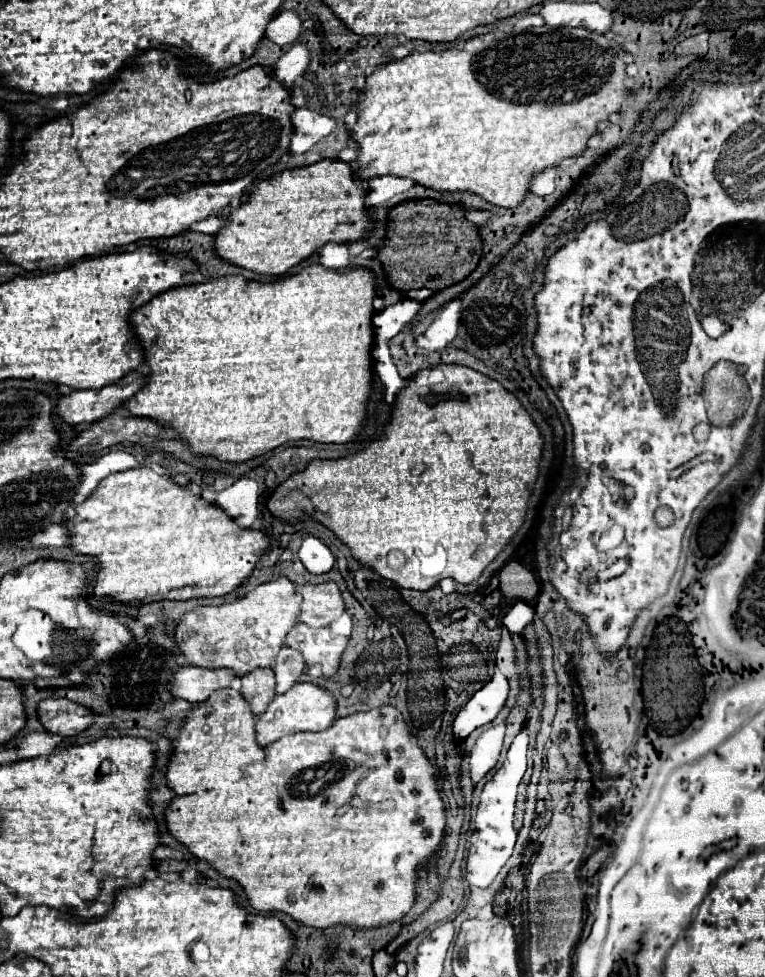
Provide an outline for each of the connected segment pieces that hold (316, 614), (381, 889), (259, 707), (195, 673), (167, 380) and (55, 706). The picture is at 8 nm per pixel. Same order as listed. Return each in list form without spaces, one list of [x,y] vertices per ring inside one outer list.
[[[334,581],[298,585],[298,593],[302,593],[302,617],[298,621],[310,627],[326,627],[346,611],[342,591]]]
[[[380,705],[370,711],[360,711],[348,717],[340,717],[324,731],[316,731],[316,733],[302,731],[290,737],[282,737],[266,747],[266,763],[254,763],[242,771],[228,773],[220,783],[216,783],[214,789],[206,789],[202,793],[192,793],[192,795],[176,795],[172,805],[166,811],[166,825],[170,833],[180,843],[188,845],[188,849],[198,859],[210,861],[214,869],[218,869],[222,875],[236,879],[244,887],[250,905],[258,913],[282,911],[288,913],[292,919],[316,929],[326,929],[334,925],[350,925],[354,929],[374,929],[374,927],[384,927],[394,921],[400,921],[414,907],[420,865],[428,861],[432,855],[436,855],[438,847],[444,841],[446,809],[438,785],[440,785],[438,767],[422,751],[422,747],[418,745],[418,737],[408,729],[402,713],[394,705]]]
[[[270,667],[254,669],[252,673],[242,677],[242,695],[250,701],[254,713],[266,711],[270,701],[276,697],[274,671]]]
[[[182,667],[172,681],[170,691],[176,699],[186,699],[190,703],[202,703],[210,697],[212,691],[230,687],[232,681],[238,679],[230,669],[206,669],[206,667]]]
[[[310,265],[304,267],[300,273],[272,281],[272,283],[260,283],[250,281],[240,275],[226,275],[218,279],[210,279],[196,285],[182,285],[178,289],[170,289],[166,293],[160,293],[158,297],[150,299],[142,309],[134,311],[134,333],[138,333],[138,339],[142,345],[146,345],[146,363],[150,365],[150,385],[130,401],[128,409],[132,415],[150,417],[164,425],[170,425],[174,429],[180,429],[180,437],[190,443],[192,453],[196,455],[214,455],[224,461],[240,463],[248,461],[252,457],[258,457],[278,445],[284,445],[288,441],[298,439],[312,439],[320,443],[346,443],[364,429],[366,413],[368,413],[368,401],[372,395],[374,385],[374,369],[372,369],[372,347],[374,347],[374,325],[372,319],[376,315],[376,309],[372,301],[378,297],[376,291],[376,275],[366,267],[344,267],[344,269],[328,269],[324,265]]]
[[[44,699],[38,705],[38,717],[46,731],[72,737],[88,729],[94,723],[96,713],[70,699]]]

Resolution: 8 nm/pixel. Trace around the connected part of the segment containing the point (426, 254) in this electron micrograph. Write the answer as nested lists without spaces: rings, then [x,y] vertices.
[[[410,199],[400,203],[390,211],[390,227],[384,239],[384,245],[380,249],[380,261],[388,273],[388,281],[392,287],[400,291],[410,291],[410,289],[432,289],[432,291],[442,291],[462,279],[466,279],[478,265],[482,257],[482,247],[484,241],[480,237],[480,231],[474,223],[466,221],[466,211],[460,205],[448,205],[448,203],[438,203],[434,199]]]

